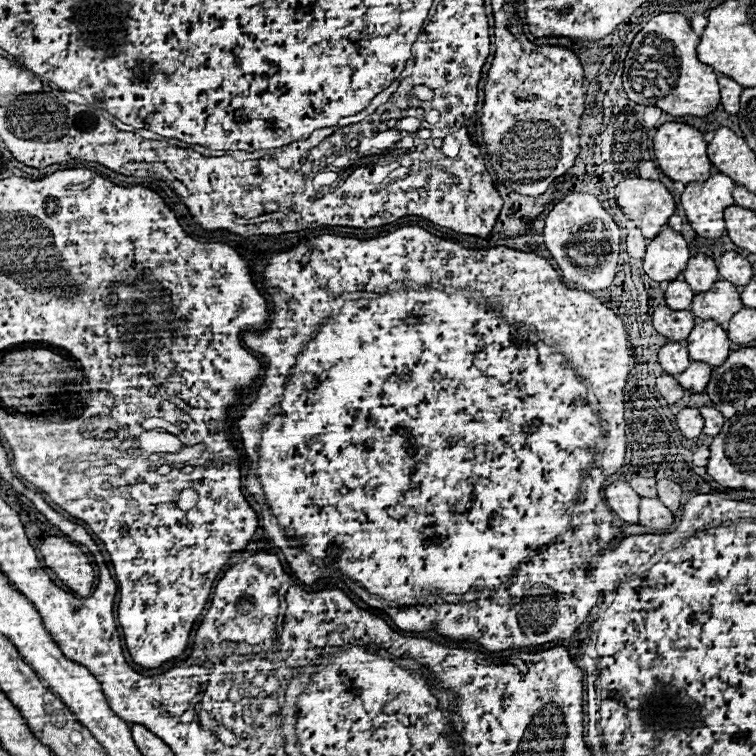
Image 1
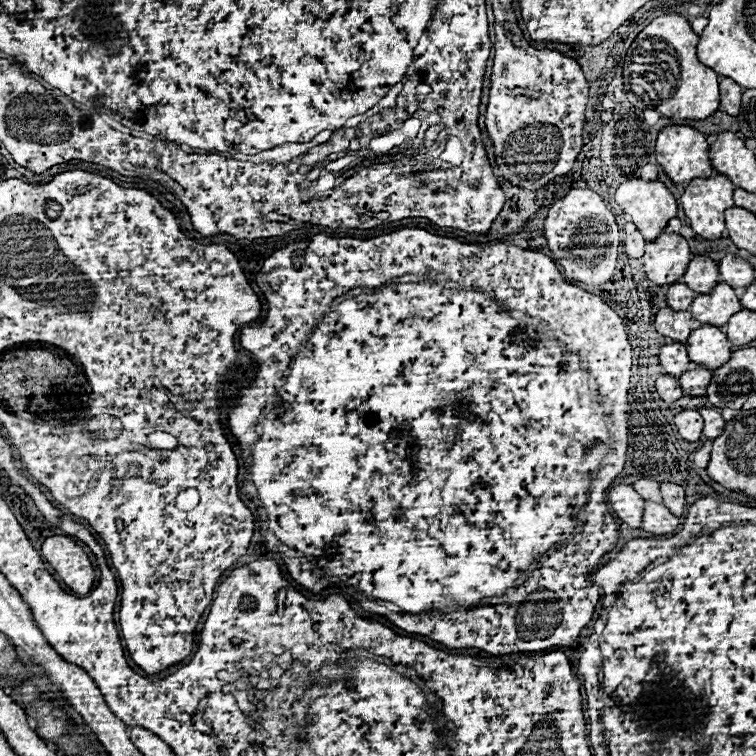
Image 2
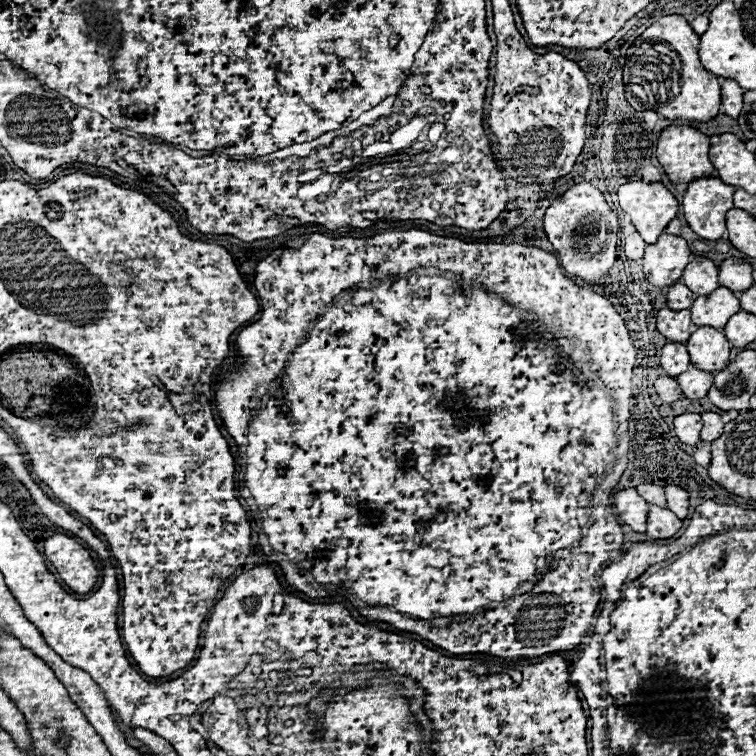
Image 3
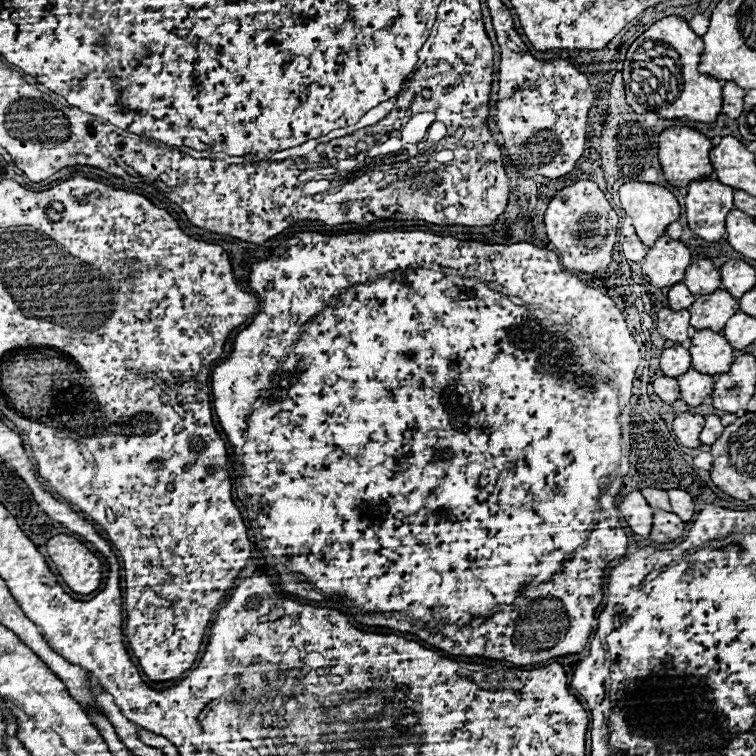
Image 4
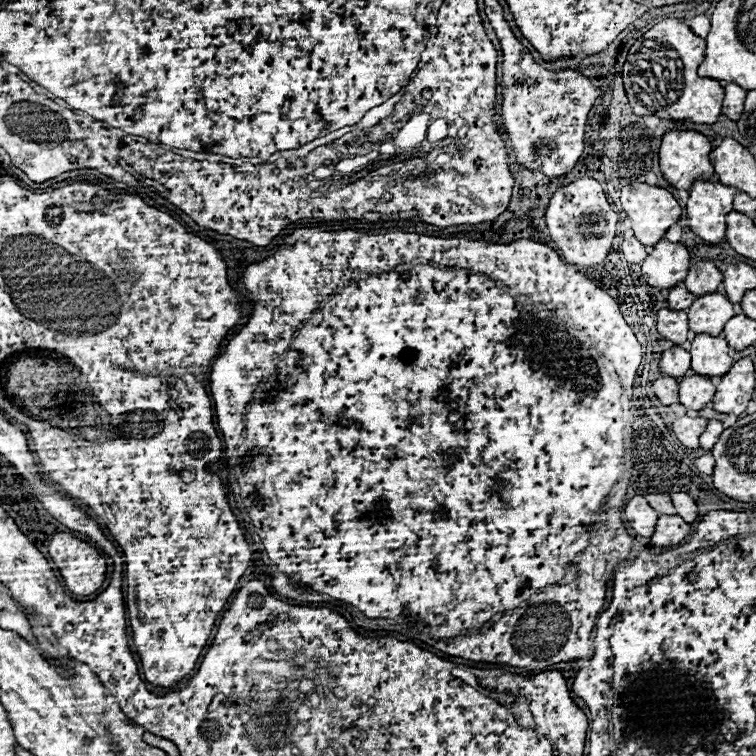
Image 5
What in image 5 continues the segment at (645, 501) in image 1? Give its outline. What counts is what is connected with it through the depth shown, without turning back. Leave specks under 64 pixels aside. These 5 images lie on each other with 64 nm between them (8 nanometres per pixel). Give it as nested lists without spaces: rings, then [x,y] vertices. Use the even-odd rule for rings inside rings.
[[[660,514],[656,530],[650,540],[656,546],[676,546],[682,544],[688,534],[690,534],[690,524],[686,524],[680,516]]]

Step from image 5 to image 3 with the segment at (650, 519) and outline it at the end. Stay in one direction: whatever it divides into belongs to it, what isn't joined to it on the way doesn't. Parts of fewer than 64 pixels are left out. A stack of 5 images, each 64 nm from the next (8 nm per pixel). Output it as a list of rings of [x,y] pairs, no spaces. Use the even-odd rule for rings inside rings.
[[[624,488],[612,494],[612,506],[618,516],[628,524],[634,532],[646,532],[646,510],[648,502],[638,496],[634,488]]]

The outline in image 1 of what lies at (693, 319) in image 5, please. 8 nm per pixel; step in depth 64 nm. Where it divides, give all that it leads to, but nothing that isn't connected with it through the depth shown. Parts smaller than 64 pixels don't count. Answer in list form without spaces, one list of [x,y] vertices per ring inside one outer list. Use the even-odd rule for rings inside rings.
[[[718,280],[708,292],[694,296],[690,310],[700,320],[714,320],[718,324],[728,322],[742,308],[740,294],[736,286],[728,280]]]

